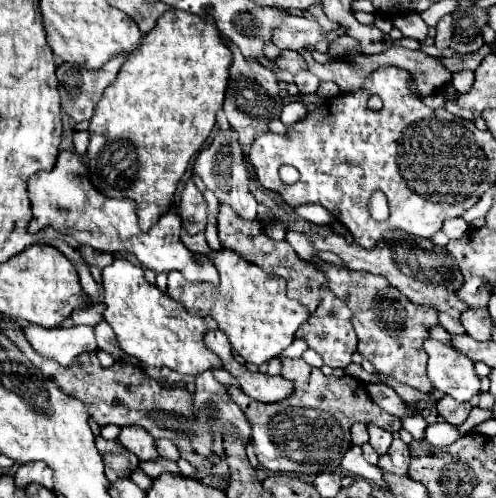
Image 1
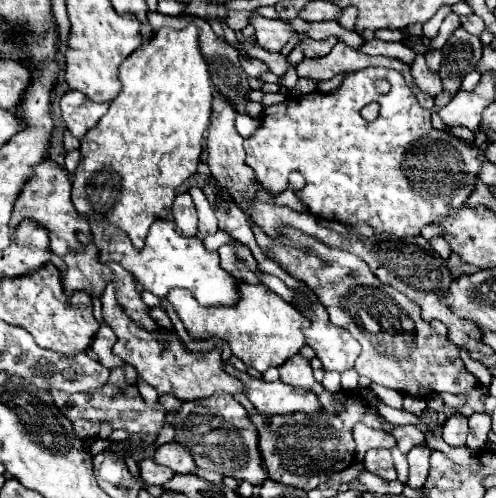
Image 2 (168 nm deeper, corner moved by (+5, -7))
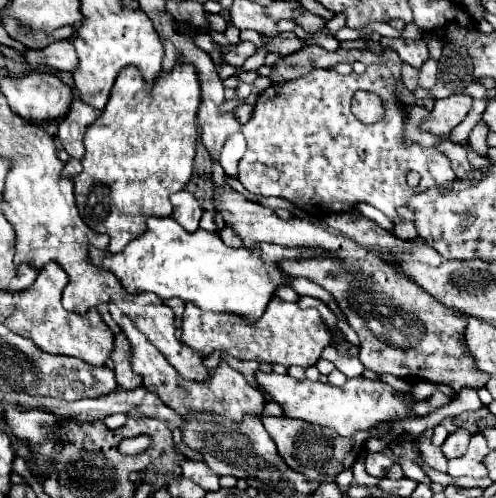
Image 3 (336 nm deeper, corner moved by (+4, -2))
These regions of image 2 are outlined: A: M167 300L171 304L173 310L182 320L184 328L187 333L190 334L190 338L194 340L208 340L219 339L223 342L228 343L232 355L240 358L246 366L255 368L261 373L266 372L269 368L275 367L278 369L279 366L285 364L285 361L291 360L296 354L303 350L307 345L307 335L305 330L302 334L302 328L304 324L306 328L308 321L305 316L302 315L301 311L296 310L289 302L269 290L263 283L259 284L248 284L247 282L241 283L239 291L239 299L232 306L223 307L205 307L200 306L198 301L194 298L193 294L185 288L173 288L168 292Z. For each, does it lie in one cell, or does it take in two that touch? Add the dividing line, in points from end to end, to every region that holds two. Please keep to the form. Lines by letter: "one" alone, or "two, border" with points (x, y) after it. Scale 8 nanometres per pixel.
A: one

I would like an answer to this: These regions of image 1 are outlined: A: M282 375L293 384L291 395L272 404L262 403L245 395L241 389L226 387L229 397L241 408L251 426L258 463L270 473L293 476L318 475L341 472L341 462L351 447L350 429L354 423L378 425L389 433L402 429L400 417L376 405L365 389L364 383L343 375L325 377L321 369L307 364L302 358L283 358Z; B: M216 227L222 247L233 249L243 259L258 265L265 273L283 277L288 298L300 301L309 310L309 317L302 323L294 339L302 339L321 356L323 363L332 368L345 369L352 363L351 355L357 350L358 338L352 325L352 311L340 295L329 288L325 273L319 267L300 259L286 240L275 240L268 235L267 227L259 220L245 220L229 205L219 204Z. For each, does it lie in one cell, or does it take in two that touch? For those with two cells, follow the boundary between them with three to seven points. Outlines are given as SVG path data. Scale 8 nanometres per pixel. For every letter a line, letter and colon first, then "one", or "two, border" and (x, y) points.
A: one
B: one

